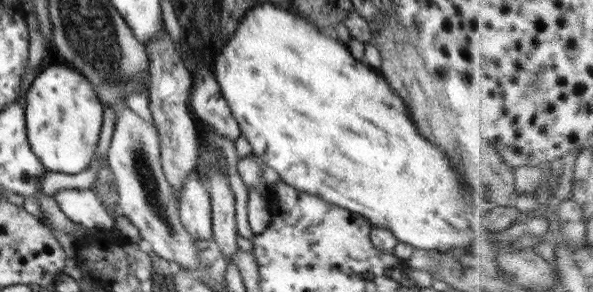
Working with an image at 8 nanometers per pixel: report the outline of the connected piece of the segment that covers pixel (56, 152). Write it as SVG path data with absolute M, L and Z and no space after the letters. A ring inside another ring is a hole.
M52 64L45 70L42 70L36 79L32 81L30 88L26 92L26 105L25 105L25 125L27 128L27 138L30 143L32 152L36 155L36 158L42 163L42 166L46 169L46 171L50 172L58 172L58 173L67 173L70 175L74 175L84 171L86 168L90 167L93 161L93 156L99 141L99 136L101 135L101 130L103 127L103 111L105 109L98 103L98 97L96 97L96 93L94 93L95 87L92 87L78 71L74 71L74 69L70 69L70 65L68 67L64 67L64 65L55 65Z

